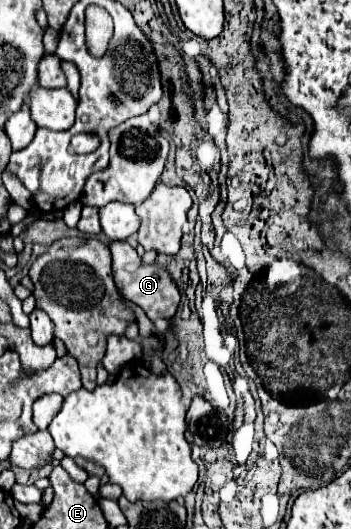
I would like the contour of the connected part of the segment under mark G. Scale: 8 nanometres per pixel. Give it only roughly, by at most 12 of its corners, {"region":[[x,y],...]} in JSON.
{"region":[[114,241],[116,289],[150,321],[174,317],[180,291],[168,269]]}

